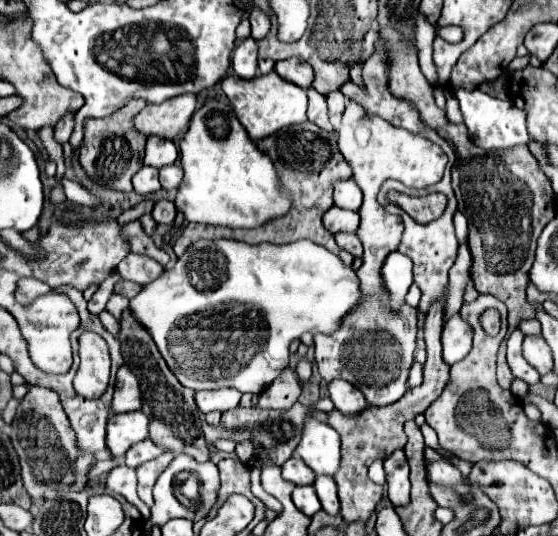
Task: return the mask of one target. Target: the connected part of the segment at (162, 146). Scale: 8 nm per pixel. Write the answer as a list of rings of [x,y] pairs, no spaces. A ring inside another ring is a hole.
[[[150,136],[148,144],[146,144],[146,156],[144,156],[144,164],[146,166],[154,166],[154,168],[162,168],[168,164],[174,164],[178,156],[178,150],[174,146],[172,140],[164,140],[160,136]]]

